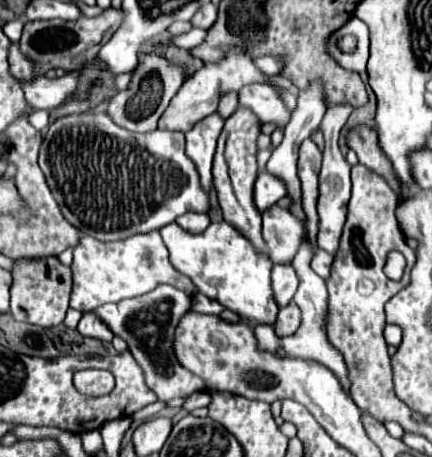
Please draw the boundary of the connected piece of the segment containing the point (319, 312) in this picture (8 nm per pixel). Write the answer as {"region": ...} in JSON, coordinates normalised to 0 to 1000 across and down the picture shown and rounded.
{"region":[[[704,497],[704,514],[699,514],[699,536],[676,571],[681,589],[685,589],[685,602],[694,611],[694,628],[685,637],[685,650],[681,650],[681,663],[694,672],[699,681],[699,711],[690,716],[690,724],[671,737],[639,737],[634,733],[634,720],[630,716],[616,716],[616,711],[593,711],[588,716],[588,733],[597,742],[597,759],[611,764],[611,768],[625,768],[625,772],[639,772],[644,764],[657,764],[667,781],[690,781],[690,786],[727,786],[745,799],[755,799],[778,825],[782,834],[792,838],[796,851],[810,847],[810,829],[806,829],[806,807],[801,807],[801,794],[796,794],[796,781],[787,768],[778,768],[759,737],[755,737],[755,711],[750,711],[750,676],[755,676],[755,654],[759,654],[759,641],[755,641],[755,619],[750,611],[741,611],[722,584],[718,584],[718,567],[722,567],[722,536],[713,527],[713,510],[708,510],[708,497]]]}

